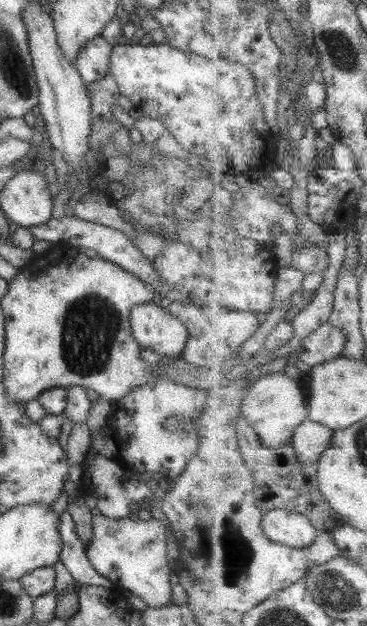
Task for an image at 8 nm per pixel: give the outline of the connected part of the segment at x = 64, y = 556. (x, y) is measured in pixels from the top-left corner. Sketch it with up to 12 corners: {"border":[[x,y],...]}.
{"border":[[65,510],[57,531],[58,560],[77,586],[108,589],[111,583],[92,569]]}

